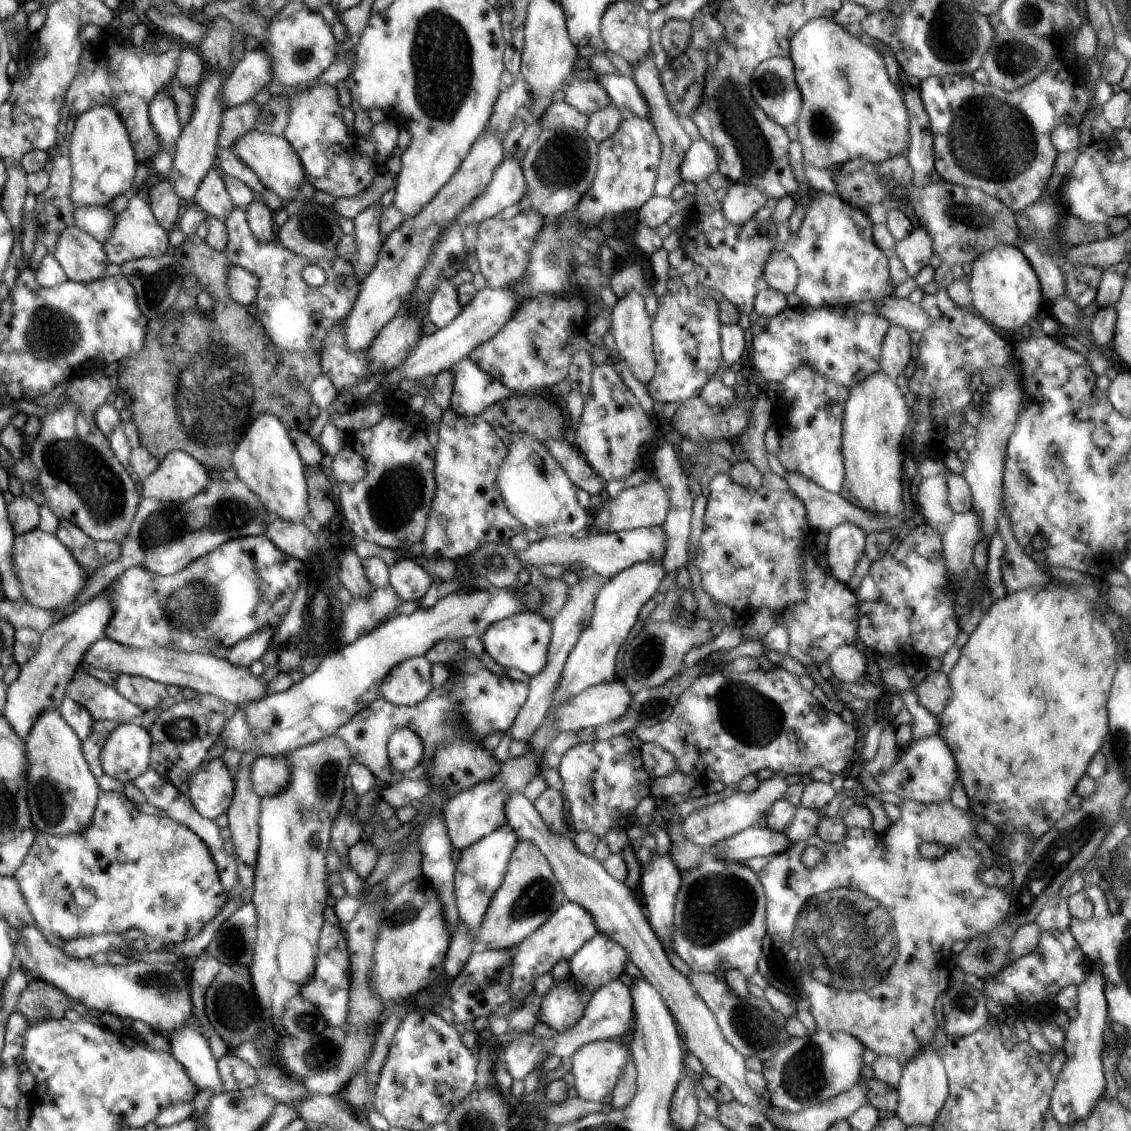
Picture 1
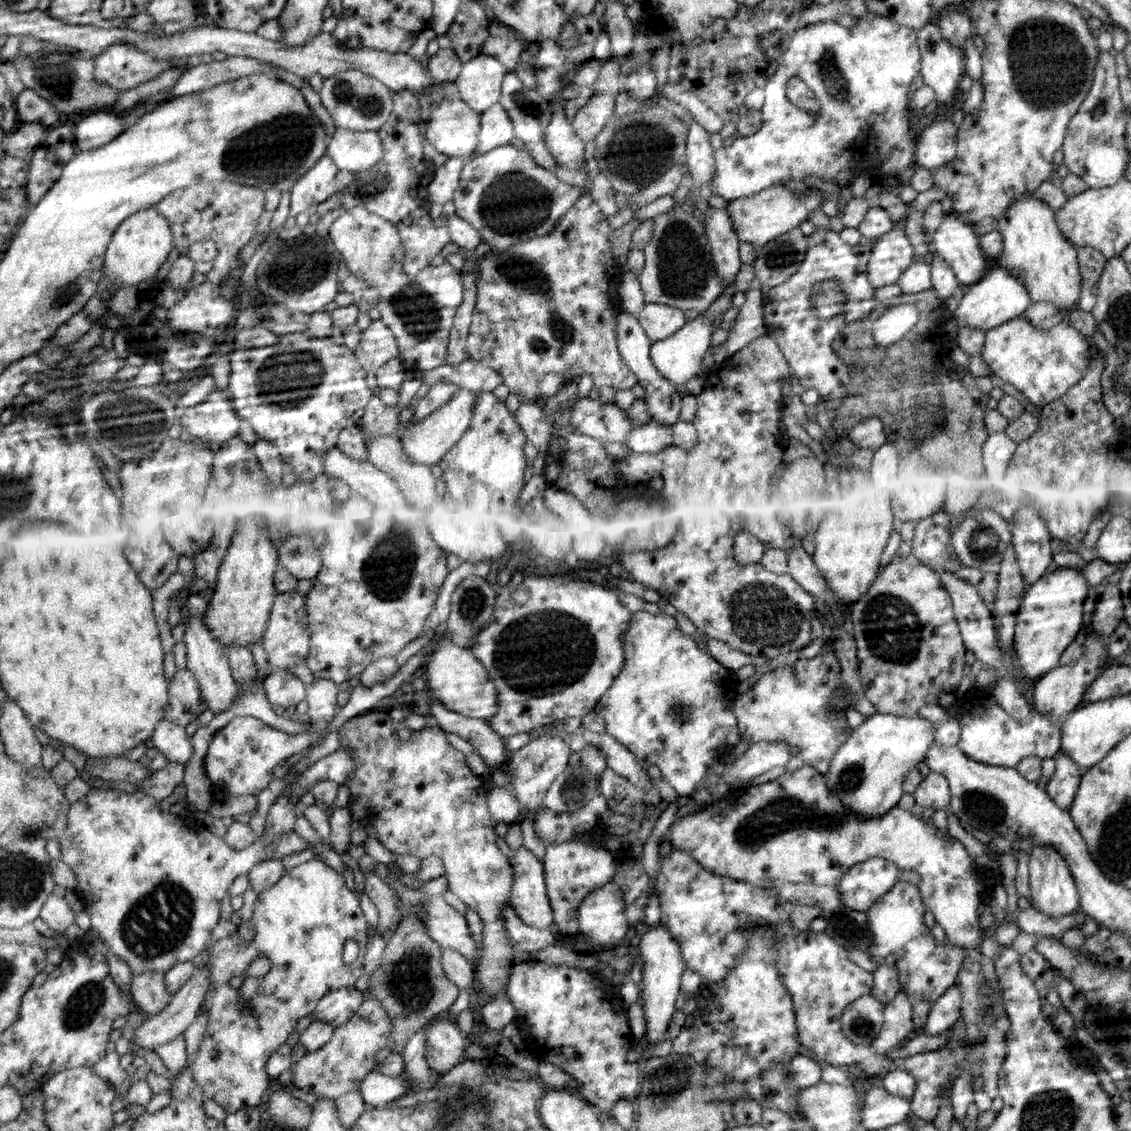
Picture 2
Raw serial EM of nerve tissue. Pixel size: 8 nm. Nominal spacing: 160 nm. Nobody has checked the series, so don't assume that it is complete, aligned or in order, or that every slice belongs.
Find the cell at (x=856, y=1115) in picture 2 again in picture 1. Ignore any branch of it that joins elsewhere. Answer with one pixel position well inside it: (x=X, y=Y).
(x=233, y=1116)

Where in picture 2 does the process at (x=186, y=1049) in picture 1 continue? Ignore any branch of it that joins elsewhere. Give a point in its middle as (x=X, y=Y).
(x=880, y=1110)

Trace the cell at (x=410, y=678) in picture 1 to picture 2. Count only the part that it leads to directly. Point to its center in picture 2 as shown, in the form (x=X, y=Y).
(x=790, y=704)

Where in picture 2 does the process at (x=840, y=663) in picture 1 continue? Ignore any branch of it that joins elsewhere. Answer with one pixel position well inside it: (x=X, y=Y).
(x=284, y=689)

